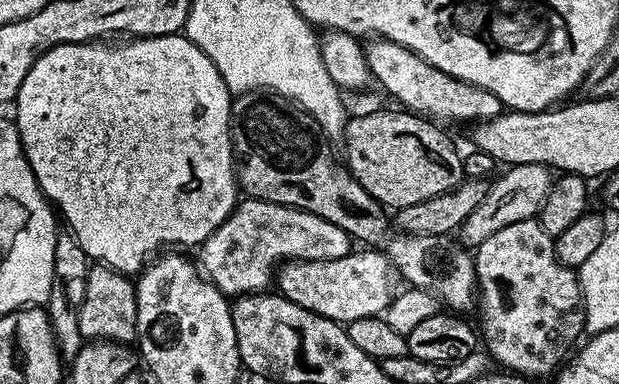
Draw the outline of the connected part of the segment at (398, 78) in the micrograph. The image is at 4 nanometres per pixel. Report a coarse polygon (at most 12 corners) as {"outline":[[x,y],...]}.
{"outline":[[389,38],[367,43],[373,79],[405,111],[485,122],[498,96]]}

